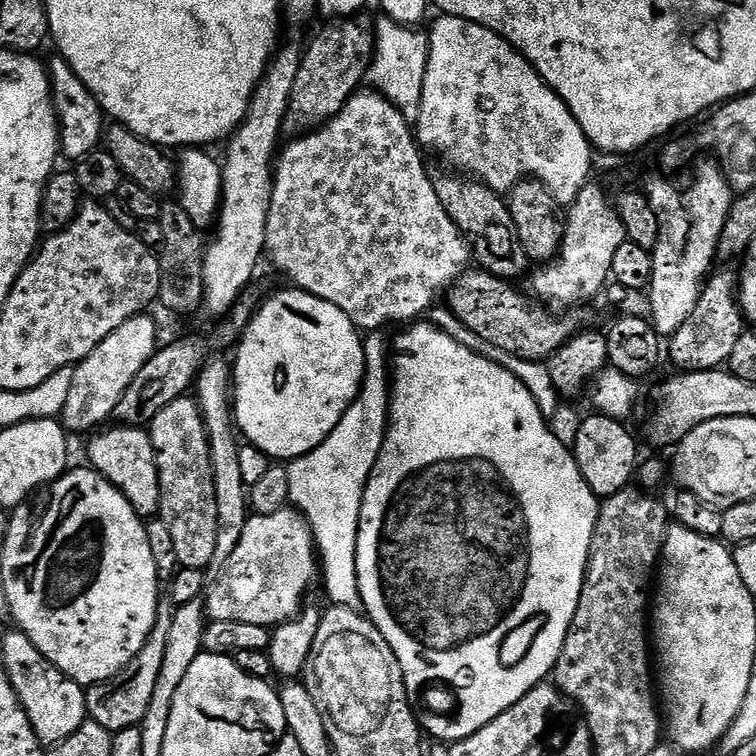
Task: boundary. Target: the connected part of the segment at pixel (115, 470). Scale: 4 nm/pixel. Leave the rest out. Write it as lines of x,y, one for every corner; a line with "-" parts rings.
105,427
91,437
93,440
88,444
87,463
128,499
140,517
155,517
160,511
160,483
152,440
143,427
113,427

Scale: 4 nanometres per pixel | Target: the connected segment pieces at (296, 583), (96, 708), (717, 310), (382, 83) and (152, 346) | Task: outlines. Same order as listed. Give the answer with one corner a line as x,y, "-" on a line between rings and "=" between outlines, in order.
291,506
280,508
274,514
253,515
244,524
234,554
219,567
216,581
213,584
211,581
206,588
209,621
244,622
267,629
285,624
301,611
304,591
311,586
312,575
318,572
318,549
312,527
=
161,603
156,609
156,621
152,632
139,654
121,672
108,680
91,685
85,691
88,719
98,722
98,726
102,726
107,732
115,734
127,728
135,728
146,718
154,688
158,683
158,674
161,673
162,660
166,655
167,635
170,634
173,611
171,603
=
713,271
707,277
697,305
682,326
670,336
666,356
677,364
677,369
690,372
710,372
727,365
734,354
734,345
746,331
744,313
738,299
738,276
733,272
=
380,18
374,24
374,51
368,65
366,80
381,96
397,106
419,101
422,82
428,61
428,37
423,31
407,24
399,24
387,18
=
148,314
135,316
118,326
114,334
106,337
85,360
75,365
69,393
62,403
62,423
65,429
72,434
91,433
99,429
105,423
103,420
108,420
113,415
119,399
126,393
126,388
157,349
156,324

